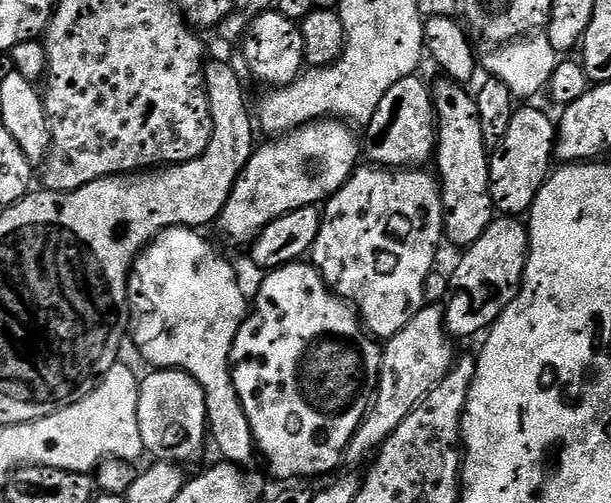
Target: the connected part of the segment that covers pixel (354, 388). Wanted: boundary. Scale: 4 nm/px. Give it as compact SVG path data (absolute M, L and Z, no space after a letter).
M309 261L278 266L263 278L258 295L253 295L252 309L234 337L230 375L244 404L244 416L252 424L257 453L266 457L279 483L290 484L326 474L343 461L346 446L372 405L383 347L366 333L354 307L327 286Z

